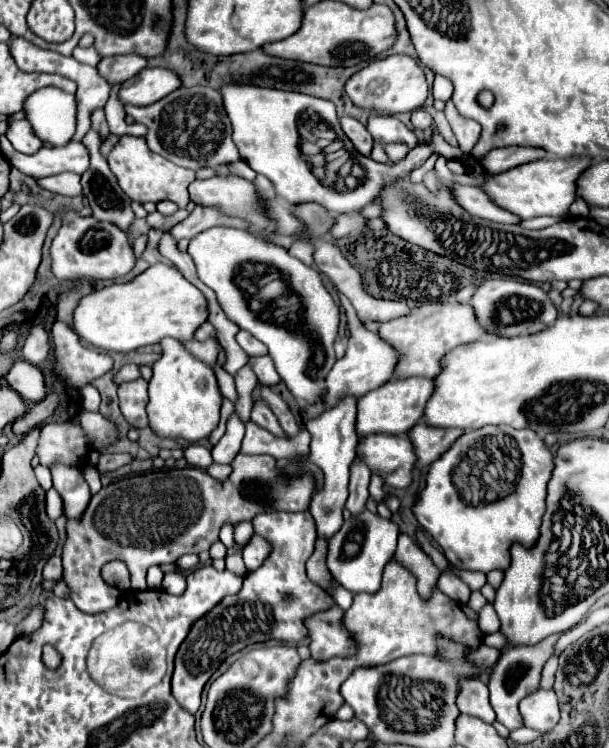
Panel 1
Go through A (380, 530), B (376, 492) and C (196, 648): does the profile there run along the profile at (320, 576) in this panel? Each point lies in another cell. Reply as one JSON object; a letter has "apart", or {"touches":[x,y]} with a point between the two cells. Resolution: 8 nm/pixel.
{"A":{"touches":[326,563]},"B":"apart","C":{"touches":[307,574]}}

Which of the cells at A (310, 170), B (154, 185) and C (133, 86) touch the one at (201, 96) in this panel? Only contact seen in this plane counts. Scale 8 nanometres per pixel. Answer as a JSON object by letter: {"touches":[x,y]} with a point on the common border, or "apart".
{"A":{"touches":[230,124]},"B":{"touches":[166,158]},"C":{"touches":[154,101]}}

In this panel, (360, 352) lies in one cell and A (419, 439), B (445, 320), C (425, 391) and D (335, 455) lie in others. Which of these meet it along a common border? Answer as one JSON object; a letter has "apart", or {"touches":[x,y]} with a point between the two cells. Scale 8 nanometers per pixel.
{"A":"apart","B":{"touches":[395,349]},"C":{"touches":[376,387]},"D":{"touches":[340,399]}}

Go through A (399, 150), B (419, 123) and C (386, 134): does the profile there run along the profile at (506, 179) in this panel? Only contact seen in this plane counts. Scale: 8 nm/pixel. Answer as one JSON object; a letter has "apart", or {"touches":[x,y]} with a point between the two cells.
{"A":"apart","B":"apart","C":"apart"}

